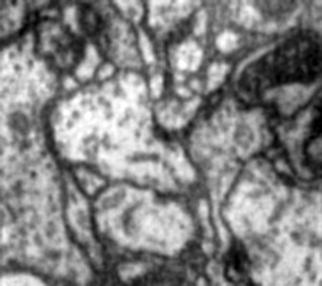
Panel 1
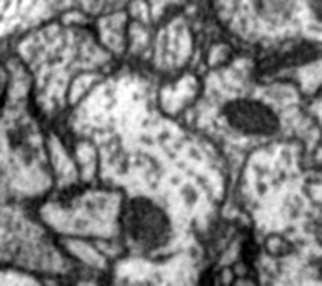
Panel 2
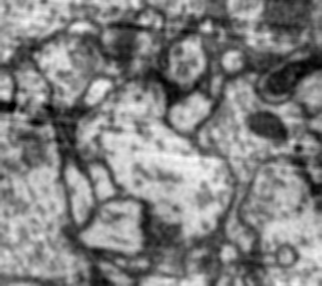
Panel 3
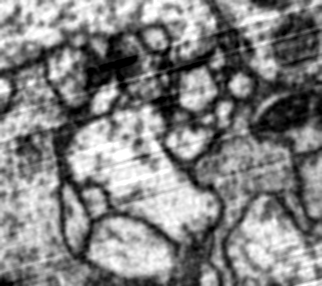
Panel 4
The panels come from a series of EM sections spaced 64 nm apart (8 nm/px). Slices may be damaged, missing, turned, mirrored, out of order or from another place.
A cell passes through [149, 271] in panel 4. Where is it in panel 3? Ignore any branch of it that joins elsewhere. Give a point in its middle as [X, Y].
[117, 227]

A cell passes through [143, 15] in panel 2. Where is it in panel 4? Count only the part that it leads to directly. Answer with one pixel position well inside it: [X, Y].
[155, 38]

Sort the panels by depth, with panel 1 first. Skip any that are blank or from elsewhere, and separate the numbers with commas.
1, 4, 3, 2

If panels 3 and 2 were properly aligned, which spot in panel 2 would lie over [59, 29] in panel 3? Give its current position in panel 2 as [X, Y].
[44, 20]

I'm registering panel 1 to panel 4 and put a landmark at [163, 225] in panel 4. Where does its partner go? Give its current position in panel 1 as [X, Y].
[162, 188]

